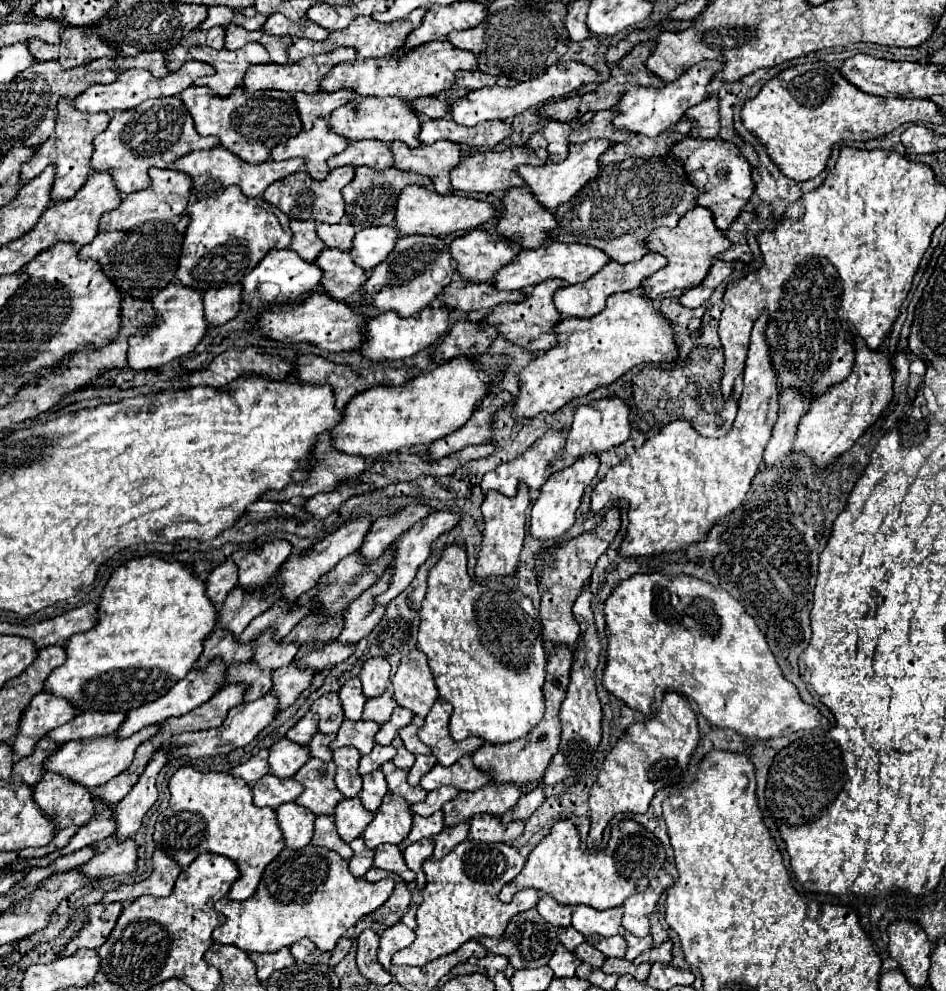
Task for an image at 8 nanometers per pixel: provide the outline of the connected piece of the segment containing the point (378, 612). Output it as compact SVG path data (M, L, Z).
M388 570L374 582L374 586L370 586L368 590L364 590L344 612L344 630L338 636L340 642L358 642L364 636L368 636L376 624L382 620L386 606L380 608L372 608L372 596L380 596L380 592L384 592L384 588L388 586Z

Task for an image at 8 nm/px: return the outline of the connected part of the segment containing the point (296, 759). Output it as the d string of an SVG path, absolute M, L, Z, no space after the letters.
M282 738L270 748L270 772L278 778L290 778L310 758L308 746L300 746L288 738Z

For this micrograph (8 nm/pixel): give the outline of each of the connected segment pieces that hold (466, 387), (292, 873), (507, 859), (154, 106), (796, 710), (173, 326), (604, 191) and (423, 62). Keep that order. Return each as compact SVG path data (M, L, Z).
M454 358L436 366L428 374L420 374L402 386L376 386L368 392L356 394L344 408L344 420L330 432L334 448L344 454L364 458L386 456L400 448L430 444L440 440L464 424L488 394L488 374L474 362Z
M312 844L300 850L284 848L280 856L266 866L252 898L234 902L226 896L214 904L214 908L226 916L224 924L214 930L214 940L236 946L244 952L264 954L292 946L302 938L310 938L316 948L328 952L350 926L380 908L392 896L392 890L392 878L372 884L366 878L352 876L348 862L344 862L334 850Z
M474 840L460 842L440 860L426 860L422 864L422 870L426 874L426 886L422 890L424 900L416 914L416 940L408 948L396 952L392 956L392 962L406 966L424 966L426 962L458 950L464 942L472 938L500 938L504 926L512 916L530 910L540 900L540 892L532 888L520 890L510 904L502 904L496 896L500 892L500 886L506 886L520 874L524 862L526 860L504 842L488 844Z
M178 96L148 100L132 110L116 110L110 118L110 124L104 134L94 138L94 154L90 166L94 172L110 172L118 192L122 196L148 188L150 176L148 170L154 168L172 168L174 162L194 150L216 148L216 136L198 136L194 122Z
M660 572L634 574L622 580L606 598L604 620L608 650L602 686L644 716L652 716L656 688L660 686L662 692L676 690L682 696L692 698L698 704L700 714L714 726L730 728L750 738L778 738L798 730L826 726L826 718L818 708L802 702L796 686L782 676L754 618L722 588L712 588L712 584L690 576L664 576Z
M168 284L168 288L160 290L156 296L150 298L150 304L154 312L158 314L156 322L150 324L148 328L138 330L134 336L128 340L128 368L132 370L150 370L150 368L160 368L174 358L190 354L202 336L206 334L206 320L204 320L204 304L202 304L202 294L194 288L182 286L182 284Z
M652 156L652 158L628 158L620 164L608 164L602 166L598 176L592 178L572 200L560 204L560 208L556 208L554 218L556 218L556 228L548 232L548 236L552 240L558 242L580 242L580 244L588 244L594 246L598 250L602 250L604 254L608 254L610 260L618 262L618 264L628 264L634 262L638 258L642 258L648 250L644 246L644 238L660 228L660 226L676 226L678 220L692 210L694 198L696 198L696 188L688 182L682 164L672 158L672 156Z
M436 40L418 46L416 50L404 54L400 60L370 58L336 64L320 82L320 90L336 92L348 88L360 96L396 96L410 102L422 96L438 96L440 92L454 88L454 74L458 70L476 70L474 54L458 50L446 40Z

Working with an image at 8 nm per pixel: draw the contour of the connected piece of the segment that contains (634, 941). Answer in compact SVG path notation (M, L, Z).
M624 932L624 938L628 940L628 952L626 952L626 960L634 960L636 956L640 956L644 950L650 950L652 948L652 936L644 936L644 938L638 938L630 932Z

